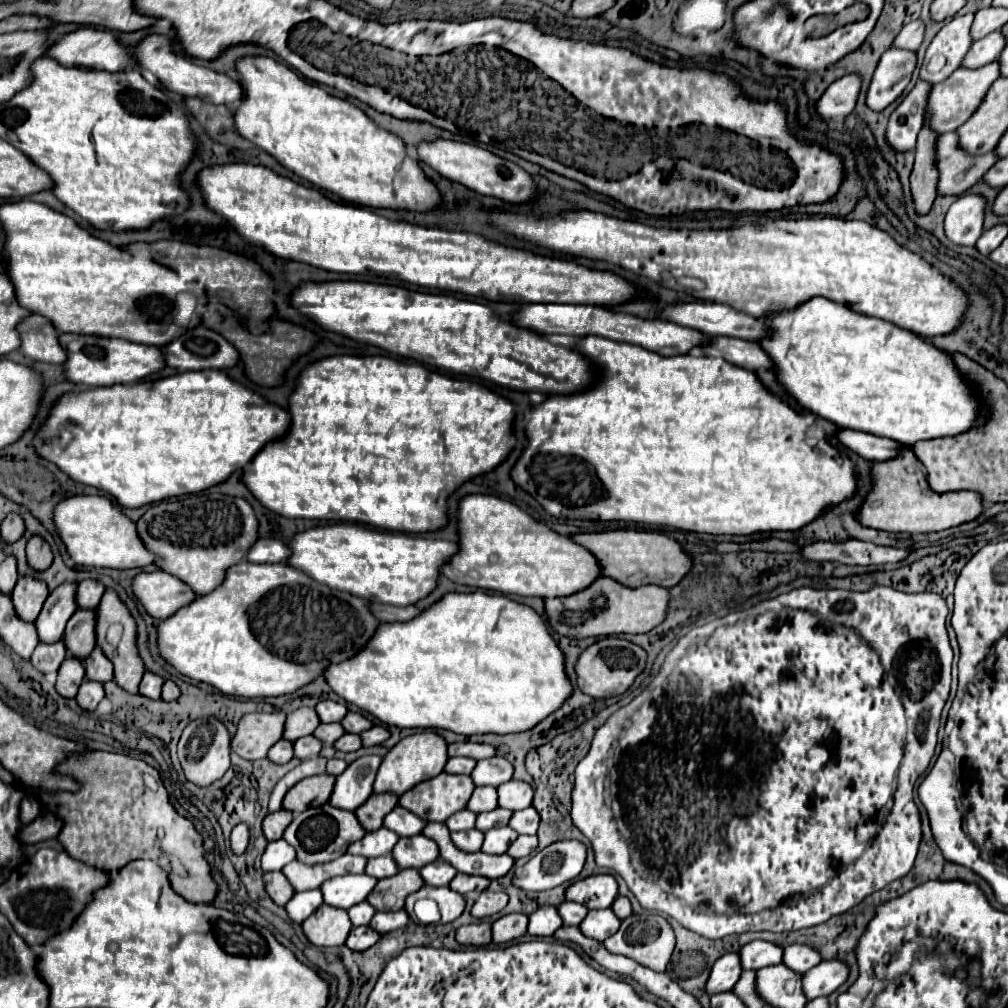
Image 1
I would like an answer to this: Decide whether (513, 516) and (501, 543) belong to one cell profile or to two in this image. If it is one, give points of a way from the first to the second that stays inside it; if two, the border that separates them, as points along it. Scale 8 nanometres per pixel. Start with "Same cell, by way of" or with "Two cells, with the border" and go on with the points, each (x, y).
Same cell, by way of (511, 530)

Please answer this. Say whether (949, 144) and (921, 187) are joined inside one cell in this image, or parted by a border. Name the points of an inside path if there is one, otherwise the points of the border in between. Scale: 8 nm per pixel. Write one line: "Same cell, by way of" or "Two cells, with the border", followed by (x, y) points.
Two cells, with the border (939, 135), (936, 158), (936, 164), (939, 170), (939, 180), (937, 185), (937, 191), (939, 195)

